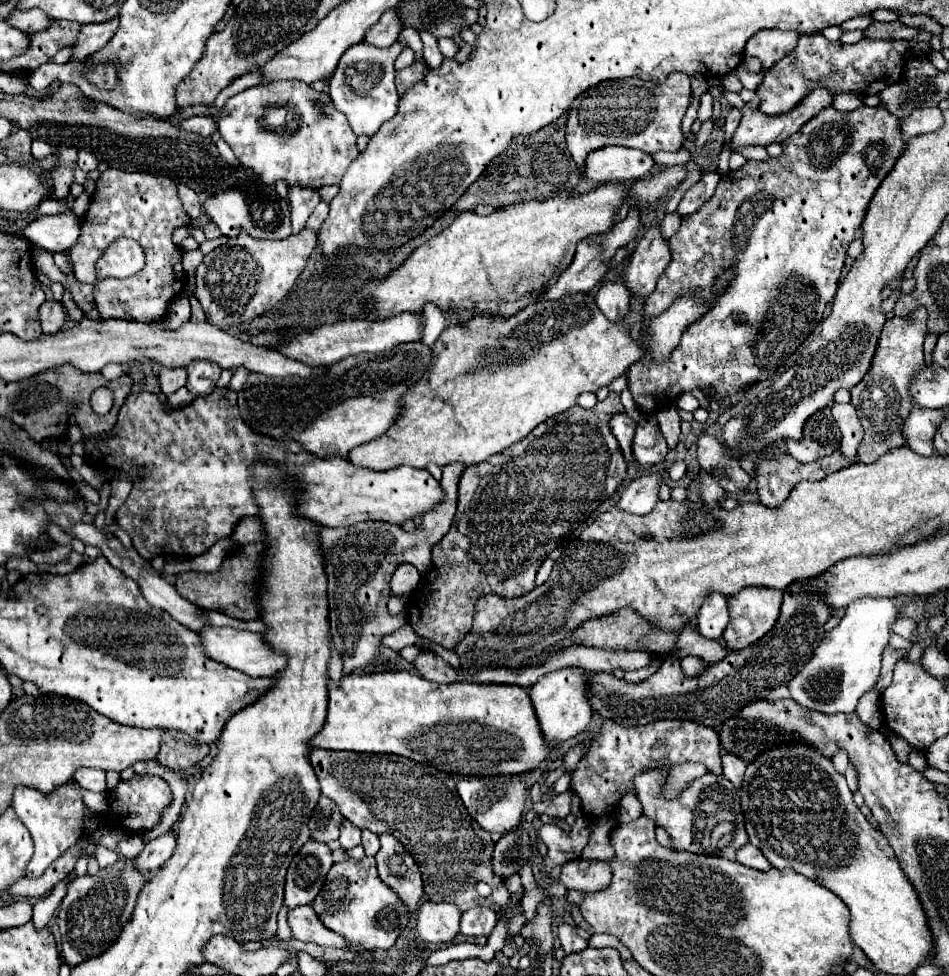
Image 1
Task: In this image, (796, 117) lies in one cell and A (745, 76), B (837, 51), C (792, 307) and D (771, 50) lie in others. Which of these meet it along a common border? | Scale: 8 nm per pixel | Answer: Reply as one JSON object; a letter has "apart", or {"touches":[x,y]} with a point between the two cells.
{"A":"apart","B":{"touches":[796,105]},"C":{"touches":[805,123]},"D":"apart"}

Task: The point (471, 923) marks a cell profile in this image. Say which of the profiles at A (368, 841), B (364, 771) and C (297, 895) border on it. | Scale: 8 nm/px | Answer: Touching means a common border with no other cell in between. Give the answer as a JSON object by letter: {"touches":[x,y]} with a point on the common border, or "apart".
{"A":"apart","B":{"touches":[481,905]},"C":"apart"}

